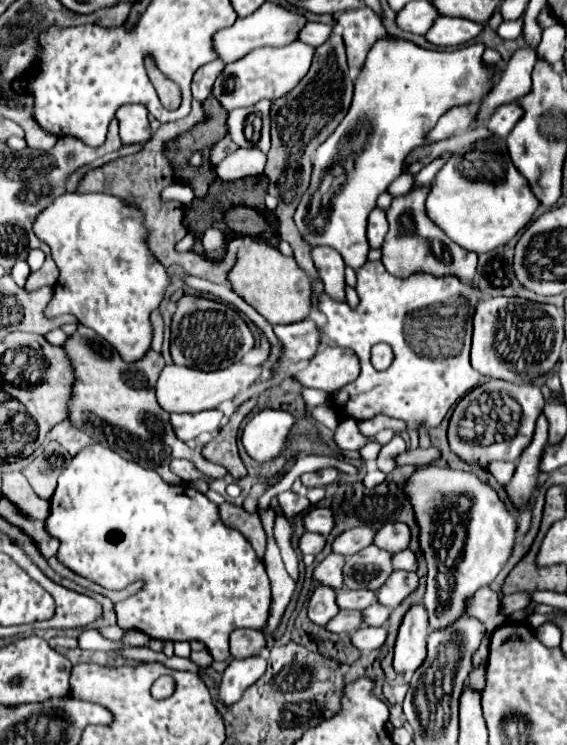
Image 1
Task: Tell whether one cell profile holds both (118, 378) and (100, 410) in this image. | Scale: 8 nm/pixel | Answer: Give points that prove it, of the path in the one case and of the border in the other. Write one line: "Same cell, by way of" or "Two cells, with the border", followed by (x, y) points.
Same cell, by way of (113, 395)

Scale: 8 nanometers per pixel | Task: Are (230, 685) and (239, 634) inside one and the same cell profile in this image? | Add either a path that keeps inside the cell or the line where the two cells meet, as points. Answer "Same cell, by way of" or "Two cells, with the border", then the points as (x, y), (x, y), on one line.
Two cells, with the border (233, 659), (247, 659), (250, 658), (252, 655), (263, 653)

